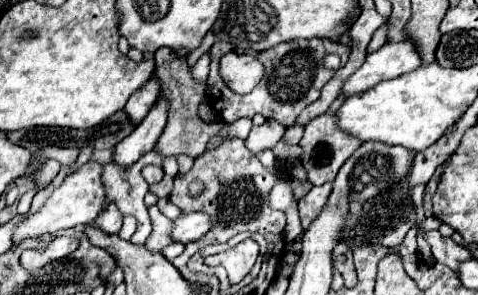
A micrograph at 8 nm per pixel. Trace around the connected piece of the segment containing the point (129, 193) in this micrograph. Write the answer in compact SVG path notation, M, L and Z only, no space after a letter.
M149 151L135 165L127 167L127 169L123 169L115 163L103 165L101 183L105 183L107 199L119 207L121 215L133 215L139 221L137 231L131 237L131 243L135 243L135 245L143 245L151 233L151 219L149 219L147 207L143 203L143 197L145 197L149 185L143 181L141 169L149 164L162 166L162 162L163 155Z

